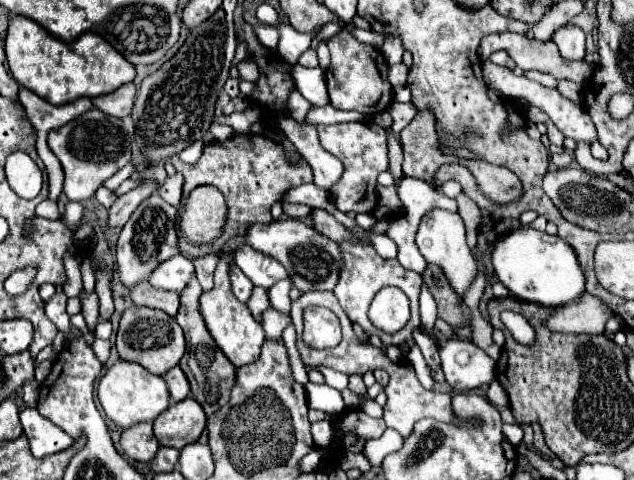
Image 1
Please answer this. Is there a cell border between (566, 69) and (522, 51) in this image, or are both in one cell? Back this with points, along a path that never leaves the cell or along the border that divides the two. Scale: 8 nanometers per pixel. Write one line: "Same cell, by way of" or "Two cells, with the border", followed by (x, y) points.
Same cell, by way of (544, 60)

